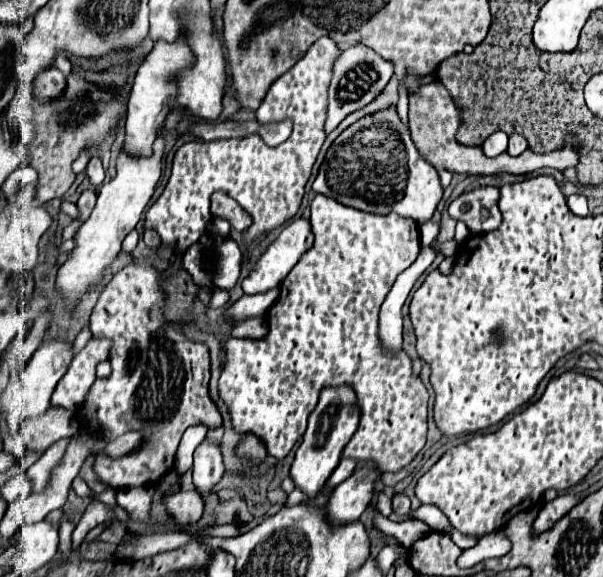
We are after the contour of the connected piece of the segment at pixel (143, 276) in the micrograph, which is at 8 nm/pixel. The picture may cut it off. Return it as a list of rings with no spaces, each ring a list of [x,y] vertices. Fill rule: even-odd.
[[[130,263],[118,271],[112,281],[100,293],[100,299],[90,317],[90,331],[94,337],[110,337],[110,365],[112,375],[108,379],[96,379],[90,387],[84,405],[78,409],[78,419],[92,431],[100,431],[104,441],[112,441],[128,431],[140,431],[144,443],[138,451],[124,455],[120,459],[108,459],[106,455],[96,455],[94,471],[96,475],[114,489],[154,485],[174,467],[176,449],[182,433],[196,423],[216,427],[222,423],[218,405],[212,401],[208,391],[210,381],[210,351],[204,343],[188,339],[184,333],[178,333],[164,317],[164,299],[166,293],[160,285],[162,275],[156,267],[148,263]]]

